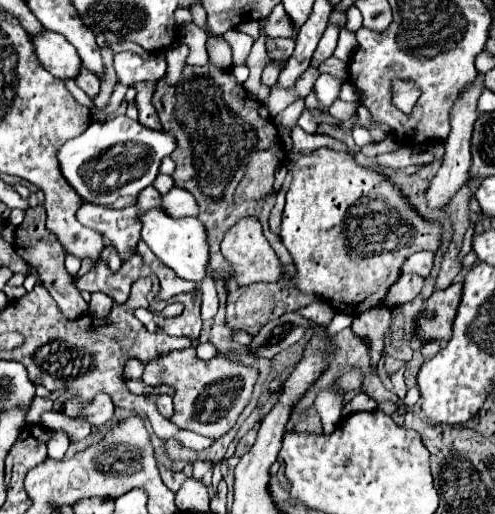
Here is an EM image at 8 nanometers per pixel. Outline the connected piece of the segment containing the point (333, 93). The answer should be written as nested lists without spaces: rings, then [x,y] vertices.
[[[320,74],[320,78],[316,80],[314,88],[316,88],[316,96],[322,102],[324,110],[328,110],[328,106],[338,98],[343,83],[344,80],[341,80],[341,78]]]

